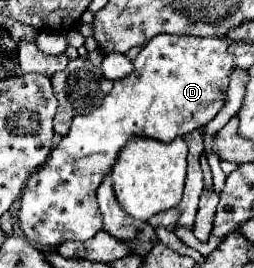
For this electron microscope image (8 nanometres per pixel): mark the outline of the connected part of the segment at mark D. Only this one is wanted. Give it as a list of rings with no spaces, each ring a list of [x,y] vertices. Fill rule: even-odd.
[[[159,33],[153,37],[137,55],[135,71],[123,79],[115,81],[115,87],[105,97],[105,101],[93,109],[89,115],[77,115],[71,123],[69,133],[61,139],[61,143],[51,151],[47,163],[41,171],[33,173],[27,179],[23,201],[19,209],[19,229],[23,235],[37,247],[57,247],[67,239],[87,241],[101,227],[99,205],[95,203],[95,189],[107,169],[117,159],[117,153],[133,135],[145,135],[159,139],[163,143],[173,141],[175,137],[183,137],[205,123],[209,123],[225,105],[225,93],[229,85],[229,77],[233,73],[233,55],[229,53],[227,37],[195,37],[195,35],[171,35]]]

